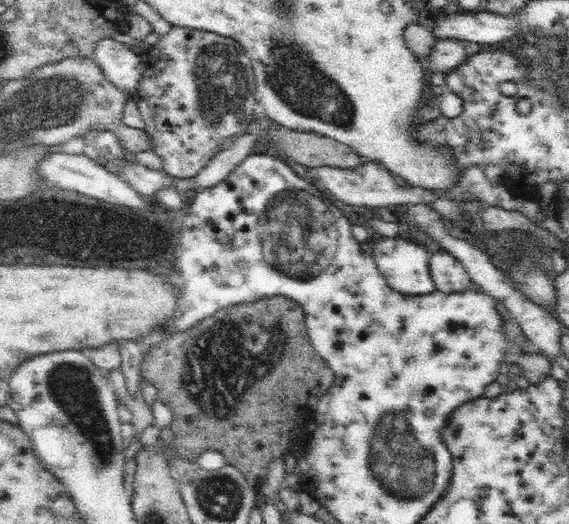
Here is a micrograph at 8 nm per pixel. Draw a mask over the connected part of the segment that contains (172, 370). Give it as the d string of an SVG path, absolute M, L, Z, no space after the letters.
M272 297L272 299L254 301L250 305L250 313L248 313L248 305L238 304L228 308L220 308L211 316L204 317L195 326L179 331L174 330L169 339L162 340L158 344L151 344L151 348L144 354L139 368L141 385L148 382L152 383L159 390L158 398L174 411L174 420L170 427L174 432L176 451L180 455L196 460L204 452L214 450L214 452L224 456L224 461L238 466L240 473L249 479L251 487L256 488L261 485L270 462L280 453L288 450L290 439L292 439L292 430L298 425L298 421L296 421L298 415L308 412L306 403L308 403L310 395L314 395L318 399L324 397L329 387L332 387L335 382L335 371L325 358L316 355L313 345L309 343L307 325L304 321L306 319L304 319L302 307L296 301L292 301L288 297Z

